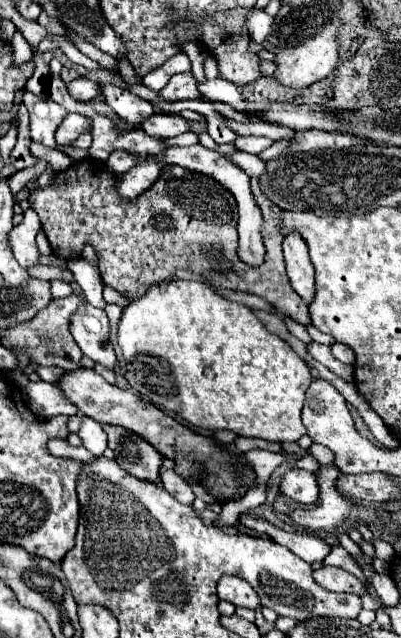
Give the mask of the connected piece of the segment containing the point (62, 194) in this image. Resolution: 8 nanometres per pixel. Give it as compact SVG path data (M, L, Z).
M91 159L83 163L73 163L67 171L57 173L53 187L35 189L29 201L41 219L43 231L55 255L63 259L77 259L81 253L81 243L91 243L101 259L103 283L127 295L131 301L141 299L153 285L159 285L159 281L173 279L175 269L187 269L203 275L205 279L209 279L213 285L221 289L233 289L233 291L243 291L243 293L253 293L257 297L263 297L275 307L279 315L289 317L305 327L311 325L309 305L305 305L301 297L297 297L285 273L285 261L281 251L283 239L275 237L275 257L267 257L261 267L245 265L237 257L239 213L237 213L235 197L207 175L183 167L167 165L151 189L147 189L137 201L125 203L121 201L121 197L117 197L115 175L109 171L109 167L101 161Z

